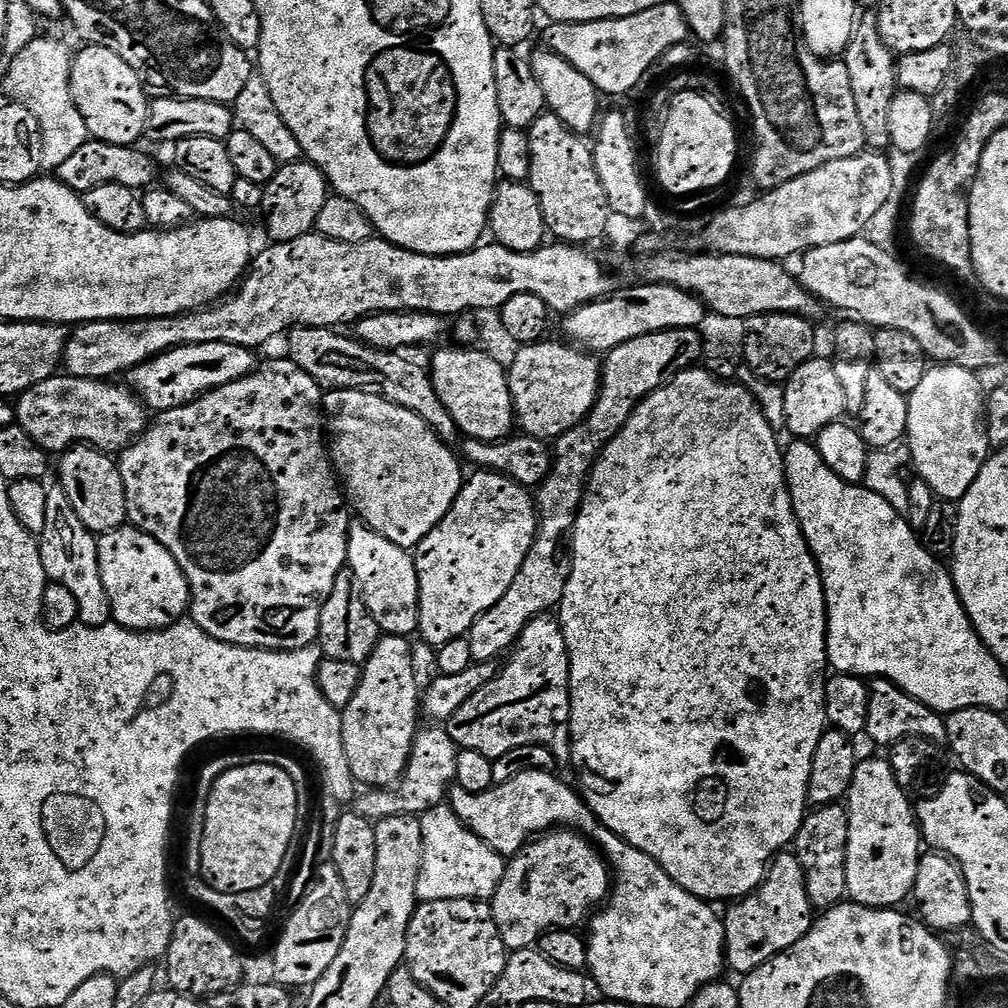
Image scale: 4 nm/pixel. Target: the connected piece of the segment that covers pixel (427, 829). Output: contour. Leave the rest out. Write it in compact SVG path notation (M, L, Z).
M447 803L434 806L419 817L422 826L422 870L418 874L416 899L491 901L504 877L505 857L474 834Z

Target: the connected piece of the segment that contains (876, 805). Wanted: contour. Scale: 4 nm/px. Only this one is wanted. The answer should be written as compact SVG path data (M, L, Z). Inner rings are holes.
M887 759L884 760L864 760L857 763L854 770L854 782L850 782L850 790L846 797L846 807L848 810L848 845L846 846L846 886L848 896L855 903L865 904L868 908L891 908L900 906L904 899L913 895L918 878L918 866L922 855L922 837L920 835L920 822L916 819L916 809L913 801L908 801L909 793L900 785L898 778L894 778L894 770Z

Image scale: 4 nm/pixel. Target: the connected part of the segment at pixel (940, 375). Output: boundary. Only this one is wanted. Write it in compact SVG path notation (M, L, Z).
M936 364L929 367L926 378L908 397L908 435L906 445L912 452L911 467L915 475L924 479L941 500L959 502L974 486L974 478L982 470L990 455L986 423L986 388L980 385L975 371L957 364Z

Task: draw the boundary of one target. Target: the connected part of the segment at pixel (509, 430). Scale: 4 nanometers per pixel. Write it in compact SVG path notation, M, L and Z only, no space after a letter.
M476 346L444 348L430 363L434 388L442 398L442 404L450 410L461 433L469 440L504 440L513 435L516 424L516 407L512 404L512 387L508 384L508 372L492 356L479 352Z

